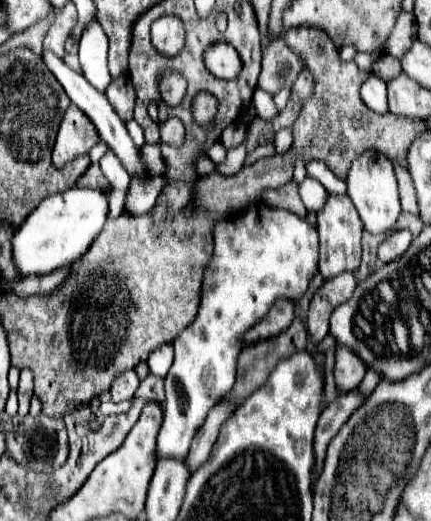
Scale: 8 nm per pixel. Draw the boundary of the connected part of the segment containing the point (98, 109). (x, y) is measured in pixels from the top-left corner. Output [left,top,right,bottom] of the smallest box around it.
[43,50,147,178]

